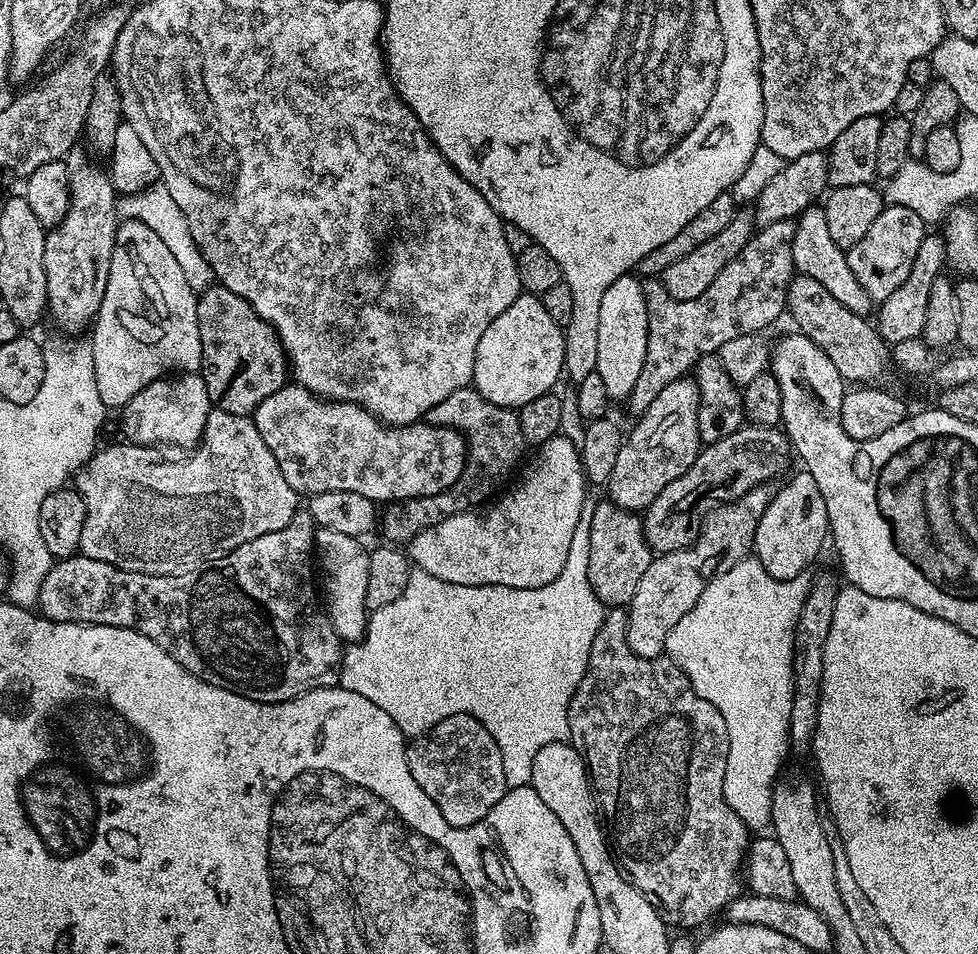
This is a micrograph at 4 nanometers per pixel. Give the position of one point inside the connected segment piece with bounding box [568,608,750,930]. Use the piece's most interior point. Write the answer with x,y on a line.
656,751

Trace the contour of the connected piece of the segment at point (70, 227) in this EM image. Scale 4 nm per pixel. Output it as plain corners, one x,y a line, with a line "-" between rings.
77,146
68,151
68,209
66,218
57,228
47,229
42,250
42,266
46,268
46,294
48,295
47,315
61,328
61,333
72,334
75,328
87,329
102,306
102,294
106,294
106,278
110,274
110,258
116,241
116,199
118,193
112,185
112,177
104,172

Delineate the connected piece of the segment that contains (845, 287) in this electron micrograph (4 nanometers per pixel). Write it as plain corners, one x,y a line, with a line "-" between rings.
813,206
802,210
795,221
792,253
796,272
806,278
814,278
837,302
842,302
846,310
854,310
854,314
867,317
873,311
874,301
870,294
866,294
866,290
862,290
862,286
858,286
858,278
854,278
854,270
850,270
847,251
834,242
823,207

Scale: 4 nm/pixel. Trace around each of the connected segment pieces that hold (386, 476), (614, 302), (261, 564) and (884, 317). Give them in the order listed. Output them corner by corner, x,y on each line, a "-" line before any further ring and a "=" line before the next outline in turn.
295,382
274,390
274,394
265,398
250,418
258,426
262,442
270,446
270,454
274,454
282,470
282,478
286,478
293,490
304,498
326,490
350,490
350,494
362,494
362,498
370,498
373,502
422,498
454,486
468,457
464,437
455,428
440,428
427,422
389,426
361,404
354,404
351,400
323,399
=
631,273
614,280
602,296
598,314
598,362
596,373
606,385
609,401
627,401
646,360
649,316
643,283
=
304,510
282,530
274,530
274,534
262,534
262,538
254,538
250,542
242,542
242,546
223,553
207,566
174,576
127,572
121,568
110,566
106,562
98,562
94,558
86,558
79,554
66,556
53,563
50,574
46,574
46,582
42,582
38,612
43,619
52,620
56,624
105,624
106,626
118,626
119,628
129,628
135,632
141,632
146,638
150,638
155,644
162,646
162,650
166,650
166,654
170,654
174,658
174,662
178,662
186,670
190,670
190,674
200,676
214,686
222,686
226,690
237,692
246,698
257,700
263,704
281,704
283,700
301,696
310,690
334,688
340,683
342,641
332,623
328,621
328,613
324,611
321,601
318,599
317,581
316,584
312,581
316,529
316,525
312,523
312,516
=
925,235
922,246
918,246
918,258
914,258
914,266
910,270
906,282
890,294
890,298
879,301
875,309
874,327
876,333
884,339
885,344
894,346
898,342
915,340
923,337
926,318
928,317
928,301
930,299
930,286
934,286
934,278
938,278
946,268
946,246
943,235

